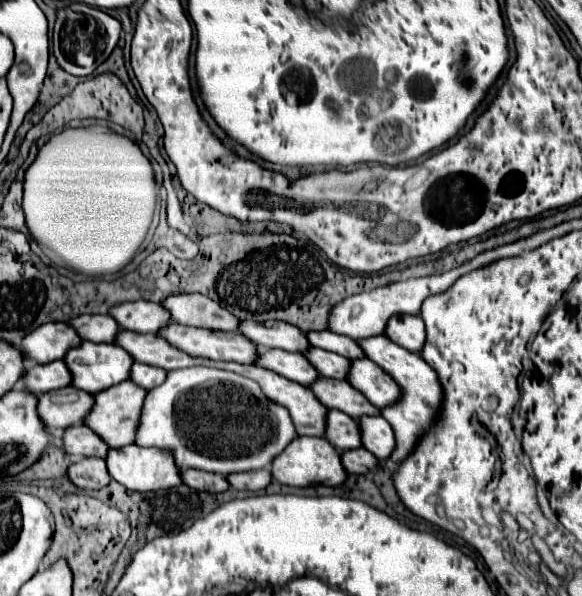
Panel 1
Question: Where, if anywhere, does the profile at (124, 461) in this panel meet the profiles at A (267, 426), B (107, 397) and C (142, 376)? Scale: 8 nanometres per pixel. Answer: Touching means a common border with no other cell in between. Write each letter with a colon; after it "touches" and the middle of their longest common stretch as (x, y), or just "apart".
A: touches (161, 449)
B: touches (121, 446)
C: apart

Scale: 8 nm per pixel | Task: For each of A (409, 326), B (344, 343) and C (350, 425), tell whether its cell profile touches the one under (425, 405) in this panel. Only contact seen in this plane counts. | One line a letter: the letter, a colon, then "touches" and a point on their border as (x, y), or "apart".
A: touches (400, 345)
B: touches (360, 347)
C: apart

